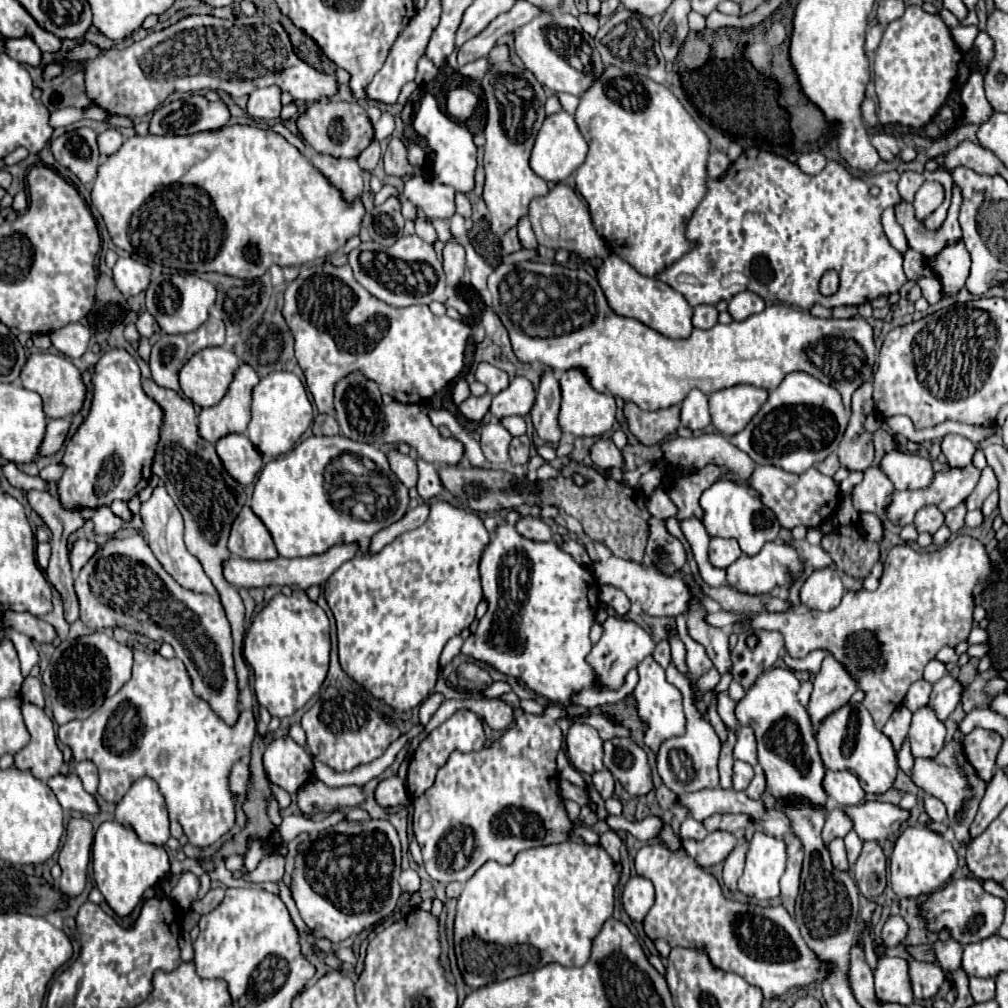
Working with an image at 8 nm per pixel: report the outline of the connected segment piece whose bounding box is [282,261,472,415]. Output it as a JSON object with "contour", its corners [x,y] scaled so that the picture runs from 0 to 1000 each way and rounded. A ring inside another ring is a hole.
{"contour":[[[308,261],[300,263],[296,277],[286,281],[282,291],[280,313],[288,322],[294,336],[294,356],[302,368],[304,382],[312,394],[317,410],[333,412],[331,406],[331,384],[337,376],[347,370],[361,370],[363,376],[377,384],[377,390],[387,392],[395,400],[419,400],[431,390],[440,386],[460,364],[460,344],[468,330],[466,322],[460,318],[446,316],[444,313],[433,314],[423,303],[389,305],[371,293],[367,293],[349,275],[349,267],[329,265],[327,261]]]}

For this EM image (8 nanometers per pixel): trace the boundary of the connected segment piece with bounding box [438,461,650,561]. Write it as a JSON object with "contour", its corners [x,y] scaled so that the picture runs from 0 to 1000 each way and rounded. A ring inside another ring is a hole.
{"contour":[[[569,457],[558,465],[556,473],[532,479],[526,479],[520,473],[512,473],[498,465],[476,465],[468,463],[466,459],[458,459],[454,463],[437,463],[435,473],[442,487],[446,487],[450,493],[454,493],[456,499],[464,501],[472,509],[516,503],[520,499],[546,499],[552,501],[556,507],[571,513],[577,519],[579,527],[585,531],[585,535],[599,539],[611,553],[621,553],[627,557],[637,557],[639,553],[641,513],[645,513],[639,501],[639,491],[633,485],[623,485],[619,479],[613,479],[603,471],[599,473],[593,467],[577,463]],[[567,469],[577,469],[583,475],[583,479],[579,483],[573,483],[567,477]]]}

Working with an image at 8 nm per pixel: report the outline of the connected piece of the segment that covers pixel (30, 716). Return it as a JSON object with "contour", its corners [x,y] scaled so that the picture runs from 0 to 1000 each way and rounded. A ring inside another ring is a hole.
{"contour":[[[22,695],[20,703],[30,727],[30,737],[14,749],[14,759],[20,765],[30,765],[40,775],[48,775],[62,763],[62,745],[56,739],[54,719],[42,703],[28,695]]]}

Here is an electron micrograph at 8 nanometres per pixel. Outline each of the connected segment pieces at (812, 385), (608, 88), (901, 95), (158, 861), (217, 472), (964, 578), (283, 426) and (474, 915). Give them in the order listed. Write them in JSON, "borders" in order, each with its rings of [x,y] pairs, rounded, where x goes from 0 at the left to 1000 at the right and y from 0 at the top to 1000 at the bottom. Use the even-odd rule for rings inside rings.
{"borders":[[[[784,370],[764,390],[750,414],[734,430],[724,434],[724,439],[744,451],[752,461],[768,461],[782,469],[798,469],[831,445],[839,422],[841,412],[827,384],[817,382],[802,370]]],[[[601,64],[597,74],[579,90],[569,116],[585,146],[581,160],[569,172],[571,189],[581,197],[591,229],[613,243],[623,243],[609,245],[609,249],[631,269],[643,275],[651,273],[685,247],[679,225],[700,191],[700,156],[704,138],[681,108],[677,108],[677,102],[663,86],[639,74],[621,72],[609,64]]],[[[899,7],[897,15],[881,23],[867,55],[867,82],[871,94],[871,118],[875,124],[893,122],[915,126],[937,104],[946,86],[950,63],[954,59],[942,29],[931,15],[921,15],[913,7]]],[[[103,814],[93,830],[91,840],[91,860],[93,874],[105,896],[117,910],[127,910],[141,894],[145,882],[153,880],[159,872],[169,866],[169,852],[163,840],[137,834],[129,822],[121,820],[117,814]]],[[[143,376],[141,380],[143,390],[151,394],[163,408],[163,418],[159,426],[159,439],[153,451],[151,469],[161,475],[165,481],[169,493],[173,495],[177,507],[183,513],[183,537],[187,547],[196,553],[200,559],[204,570],[212,576],[212,582],[218,588],[220,600],[224,604],[226,616],[230,620],[230,634],[232,634],[232,656],[234,656],[234,668],[238,676],[238,684],[246,680],[246,660],[240,650],[240,636],[242,636],[242,600],[236,590],[236,584],[230,582],[220,572],[220,555],[224,555],[226,549],[226,531],[228,523],[238,509],[238,505],[244,501],[244,485],[240,479],[236,479],[220,461],[212,441],[196,432],[196,416],[194,408],[188,396],[181,396],[177,390],[169,386],[161,386],[153,382],[151,376]]],[[[948,531],[944,537],[940,537],[937,543],[913,549],[907,547],[901,541],[889,541],[881,555],[877,557],[875,574],[869,586],[839,586],[833,600],[823,606],[802,606],[802,608],[752,608],[746,612],[744,622],[748,626],[762,624],[762,626],[774,626],[778,630],[780,646],[786,652],[800,652],[804,646],[815,644],[823,648],[831,658],[837,660],[837,664],[845,670],[851,684],[855,684],[859,689],[855,693],[855,699],[863,705],[867,719],[871,723],[877,721],[877,717],[883,713],[883,709],[895,699],[897,689],[901,682],[915,674],[917,662],[923,654],[929,652],[929,648],[937,642],[948,642],[952,636],[956,636],[964,626],[964,584],[970,578],[970,574],[978,572],[982,568],[982,553],[972,537],[960,531]]],[[[288,368],[268,370],[250,386],[250,416],[246,420],[246,436],[250,441],[266,453],[286,449],[300,430],[310,420],[310,400],[304,392],[300,378]]],[[[562,834],[558,838],[546,838],[546,840],[532,840],[532,842],[522,842],[518,846],[514,846],[514,850],[510,852],[510,856],[506,858],[496,858],[492,854],[484,854],[482,858],[478,858],[478,862],[474,862],[474,866],[470,866],[470,870],[466,870],[466,874],[462,874],[460,884],[458,884],[458,892],[454,890],[454,898],[452,898],[452,912],[450,912],[450,943],[452,943],[452,953],[454,953],[454,961],[460,969],[460,975],[466,981],[476,981],[484,975],[490,973],[502,973],[508,971],[512,967],[520,967],[524,963],[532,963],[544,955],[556,955],[560,959],[567,959],[567,957],[579,957],[585,949],[585,941],[587,941],[587,934],[589,930],[595,926],[599,914],[603,910],[607,910],[607,902],[609,902],[609,880],[613,876],[615,870],[615,858],[609,858],[607,852],[603,850],[603,846],[595,840],[595,838],[583,838],[583,836],[573,836],[573,834]],[[510,938],[528,938],[534,945],[510,945]]]]}

